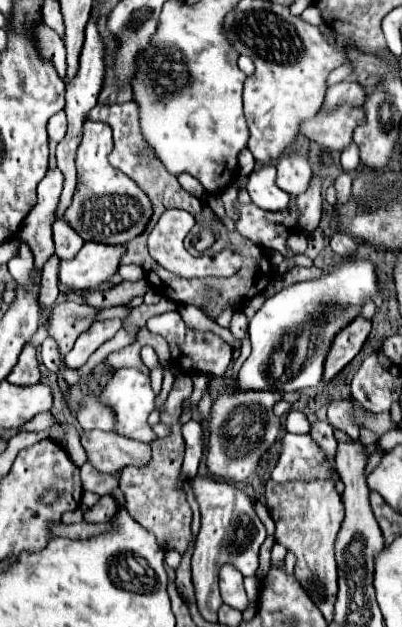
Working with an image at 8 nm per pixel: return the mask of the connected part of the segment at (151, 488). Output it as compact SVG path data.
M179 375L175 377L175 383L169 393L169 405L163 405L160 410L160 421L171 427L169 437L155 439L149 443L151 447L151 461L143 467L125 467L121 473L121 491L127 501L127 511L129 515L147 531L151 531L157 537L157 543L161 549L169 551L179 551L181 555L189 549L193 541L193 531L191 531L191 521L193 521L193 511L191 505L187 503L187 493L185 493L185 483L177 487L177 481L181 477L181 465L183 465L183 455L185 455L185 441L181 433L181 407L183 403L191 397L193 393L193 381L191 377Z

